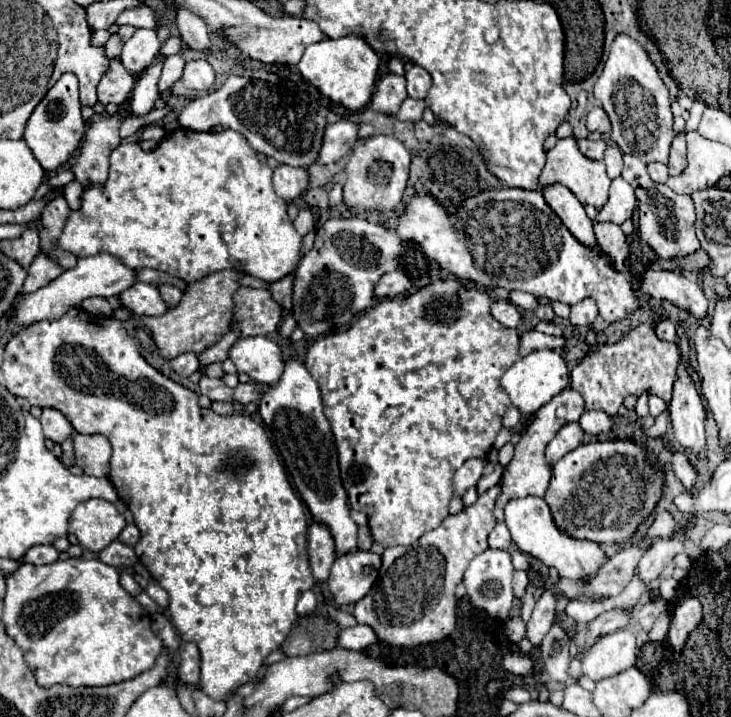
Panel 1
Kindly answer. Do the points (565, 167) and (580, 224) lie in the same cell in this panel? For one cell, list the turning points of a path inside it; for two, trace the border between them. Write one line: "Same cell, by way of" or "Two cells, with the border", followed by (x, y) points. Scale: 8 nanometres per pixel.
Two cells, with the border (540, 189), (549, 184), (563, 184), (584, 205)

